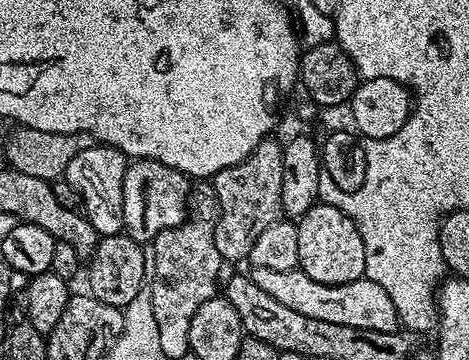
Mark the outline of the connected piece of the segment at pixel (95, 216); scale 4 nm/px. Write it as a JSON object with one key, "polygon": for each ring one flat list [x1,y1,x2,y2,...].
{"polygon":[[95,144,91,149,85,149,67,164,63,175,64,181,71,184,81,194,83,212,97,234,100,237,115,235,124,231,123,224,123,178,126,175,126,168,129,163,128,155,114,146]]}

